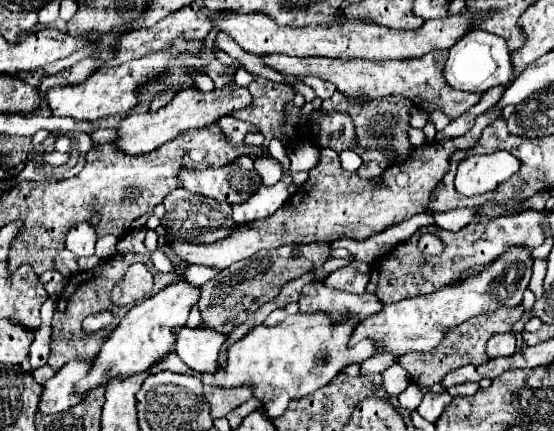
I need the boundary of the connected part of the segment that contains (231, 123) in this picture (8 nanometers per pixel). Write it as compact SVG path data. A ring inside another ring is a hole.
M223 116L217 124L219 124L223 136L227 136L233 146L243 144L243 138L247 136L247 132L249 132L249 130L255 130L253 126L247 128L247 122L241 122L241 120L233 118L233 116Z

